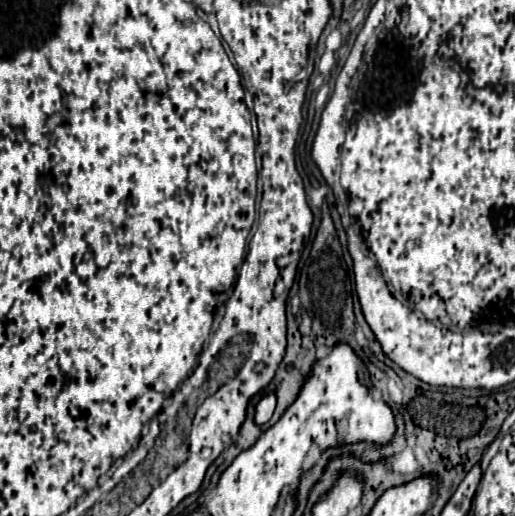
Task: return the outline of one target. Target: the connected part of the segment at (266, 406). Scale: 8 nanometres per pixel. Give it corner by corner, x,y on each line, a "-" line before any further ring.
266,394
256,402
256,412
254,412
254,422
256,424
266,424
276,408
276,394

